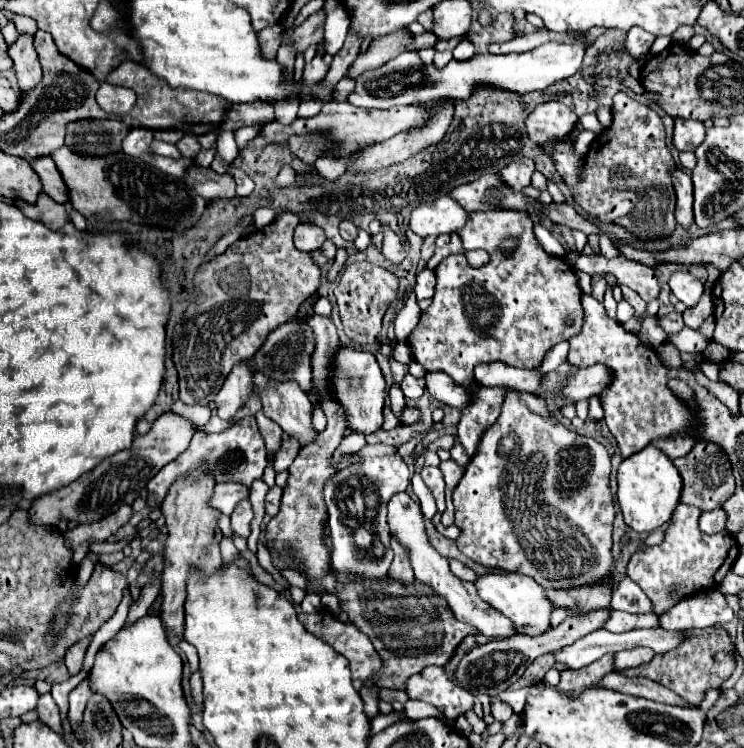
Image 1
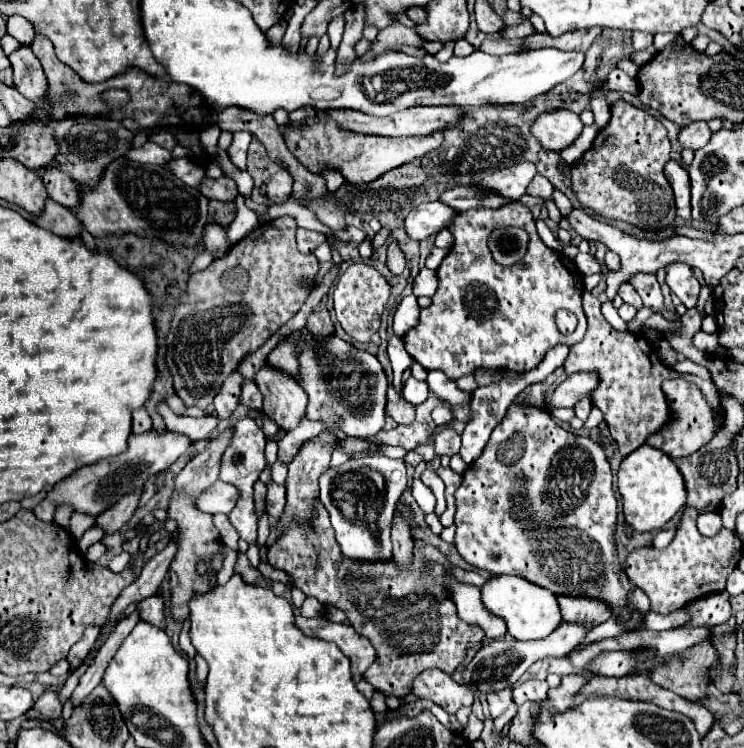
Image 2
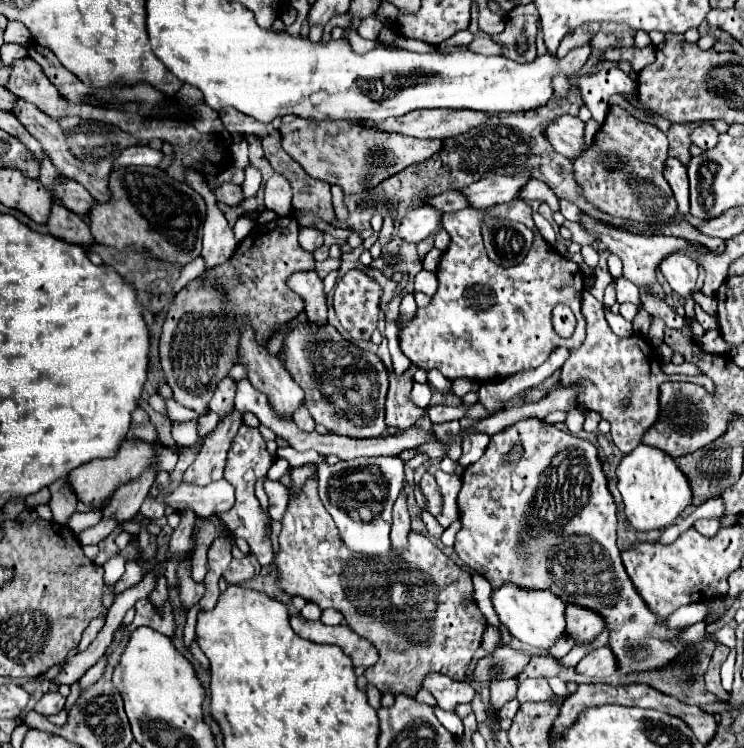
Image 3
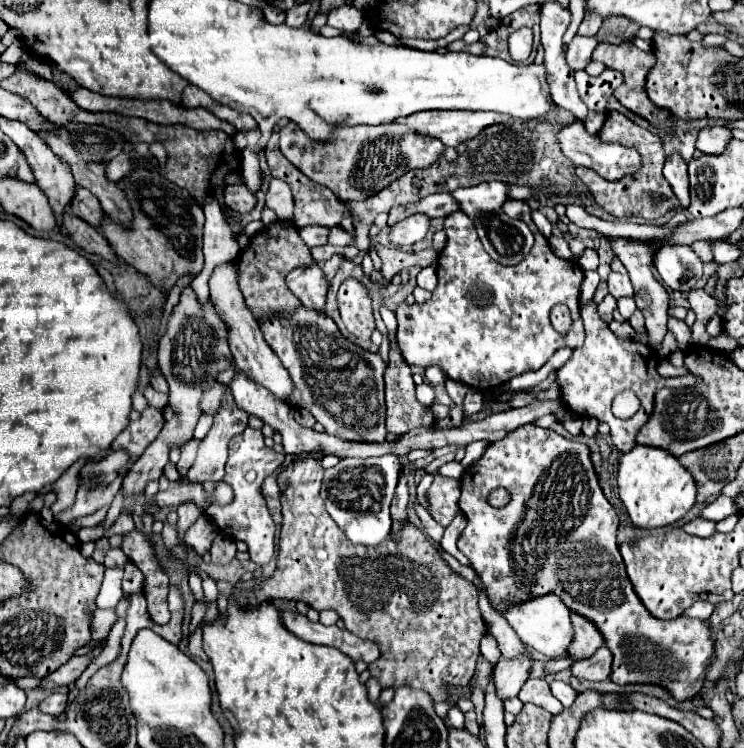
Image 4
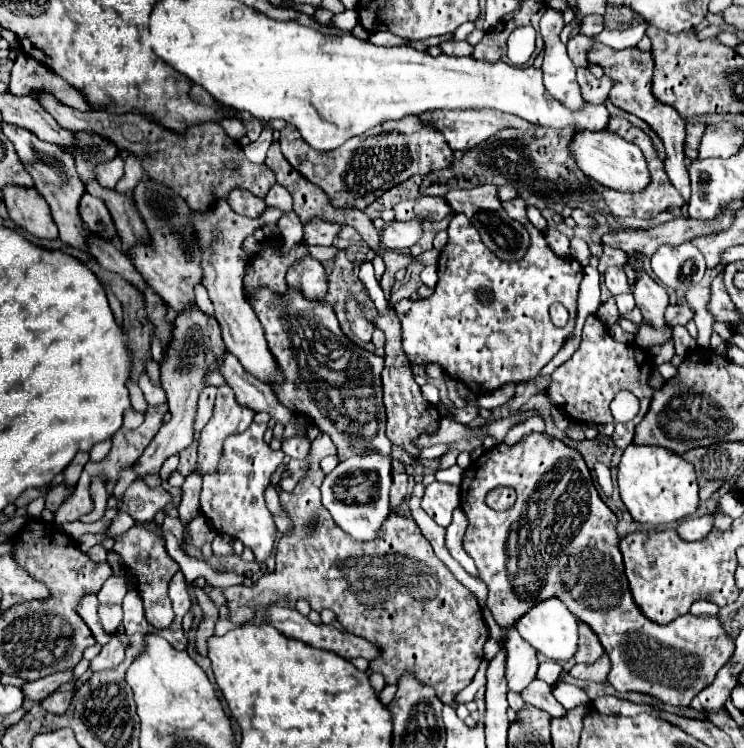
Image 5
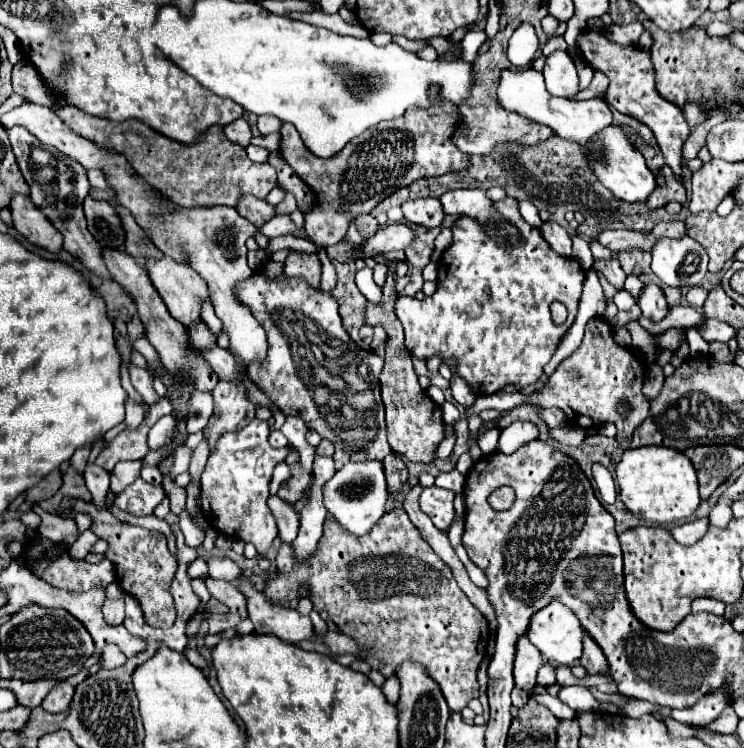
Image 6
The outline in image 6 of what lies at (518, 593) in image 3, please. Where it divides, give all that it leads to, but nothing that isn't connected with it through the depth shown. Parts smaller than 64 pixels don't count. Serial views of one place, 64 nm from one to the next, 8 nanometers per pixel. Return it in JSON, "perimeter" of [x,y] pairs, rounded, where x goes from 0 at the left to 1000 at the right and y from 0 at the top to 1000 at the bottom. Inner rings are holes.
{"perimeter":[[[742,805],[712,826],[707,853],[737,885],[766,890],[780,880],[785,840],[753,805]]]}

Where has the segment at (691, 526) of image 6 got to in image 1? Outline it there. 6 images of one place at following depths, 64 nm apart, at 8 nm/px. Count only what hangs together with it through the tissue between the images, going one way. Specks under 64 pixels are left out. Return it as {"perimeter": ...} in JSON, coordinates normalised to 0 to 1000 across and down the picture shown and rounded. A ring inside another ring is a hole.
{"perimeter":[[[968,679],[968,682],[954,682],[954,684],[944,684],[941,690],[941,709],[949,714],[962,714],[970,711],[976,706],[978,698],[978,687]]]}

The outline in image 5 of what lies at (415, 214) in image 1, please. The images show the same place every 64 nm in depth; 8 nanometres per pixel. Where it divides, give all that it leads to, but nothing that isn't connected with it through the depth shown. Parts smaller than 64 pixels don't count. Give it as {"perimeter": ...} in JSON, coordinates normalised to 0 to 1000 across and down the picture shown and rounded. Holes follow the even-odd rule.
{"perimeter":[[[546,294],[546,297],[527,297],[513,307],[511,324],[524,334],[543,334],[559,326],[567,316],[567,294]]]}

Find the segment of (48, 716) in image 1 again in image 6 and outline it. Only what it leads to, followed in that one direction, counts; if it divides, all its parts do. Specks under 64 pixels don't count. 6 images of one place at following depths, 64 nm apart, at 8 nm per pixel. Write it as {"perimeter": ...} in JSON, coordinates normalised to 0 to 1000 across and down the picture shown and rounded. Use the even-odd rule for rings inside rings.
{"perimeter":[[[78,912],[78,914],[67,922],[67,928],[59,933],[56,947],[59,947],[62,952],[70,952],[70,955],[86,952],[86,949],[94,944],[97,928],[99,928],[99,917],[94,917],[91,912]]]}

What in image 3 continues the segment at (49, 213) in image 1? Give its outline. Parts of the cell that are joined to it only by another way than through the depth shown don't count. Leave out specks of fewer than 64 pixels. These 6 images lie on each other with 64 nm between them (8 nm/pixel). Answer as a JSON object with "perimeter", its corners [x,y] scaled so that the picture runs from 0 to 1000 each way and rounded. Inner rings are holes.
{"perimeter":[[[75,270],[70,273],[70,283],[67,283],[67,294],[62,297],[62,305],[70,316],[83,318],[89,324],[99,324],[99,326],[105,324],[110,329],[126,326],[126,318],[121,313],[116,294]]]}

